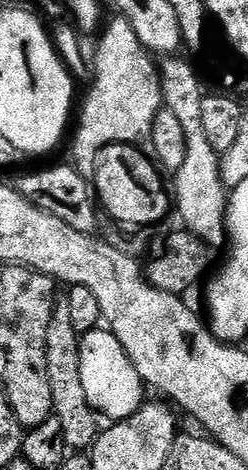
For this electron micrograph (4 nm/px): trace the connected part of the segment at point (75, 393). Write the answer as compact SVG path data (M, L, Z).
M60 299L49 322L49 334L45 334L45 366L49 390L53 394L53 414L61 422L61 434L71 450L90 449L101 431L100 417L91 408L81 382L80 337L81 334L73 330L73 321L69 318L69 302Z

